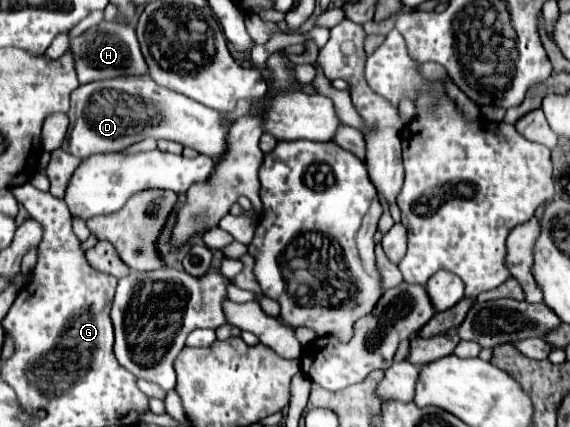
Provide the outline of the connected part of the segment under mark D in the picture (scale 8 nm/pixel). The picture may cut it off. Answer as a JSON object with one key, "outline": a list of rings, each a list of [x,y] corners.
{"outline":[[[112,78],[78,86],[70,96],[70,130],[62,150],[76,158],[86,158],[96,152],[124,150],[144,138],[172,140],[194,148],[210,158],[220,158],[226,148],[230,122],[220,112],[206,108],[182,94],[160,88],[154,80],[144,78]]]}

